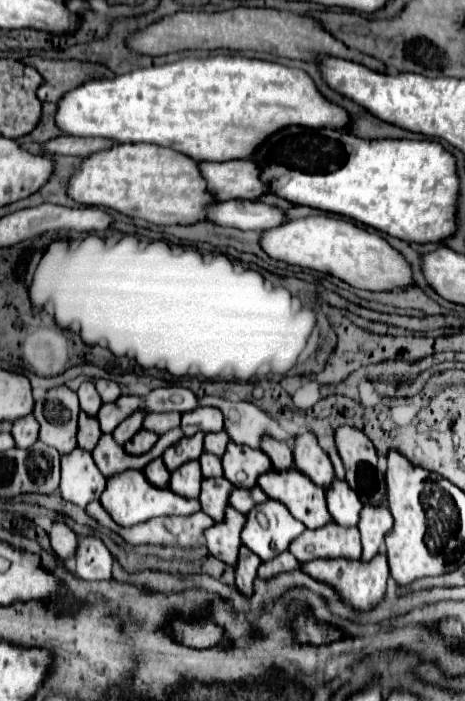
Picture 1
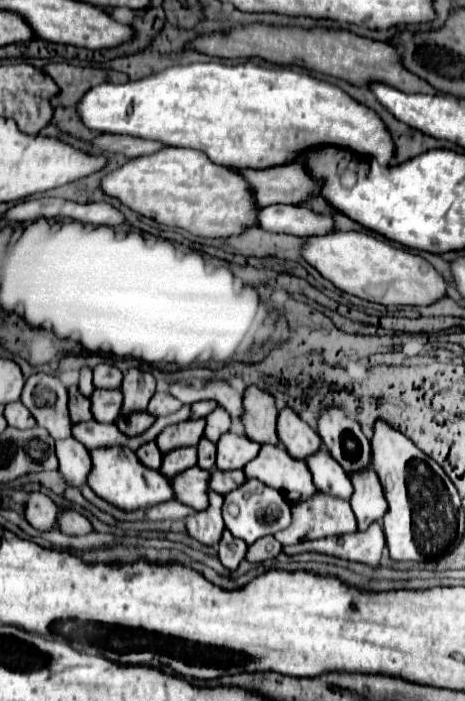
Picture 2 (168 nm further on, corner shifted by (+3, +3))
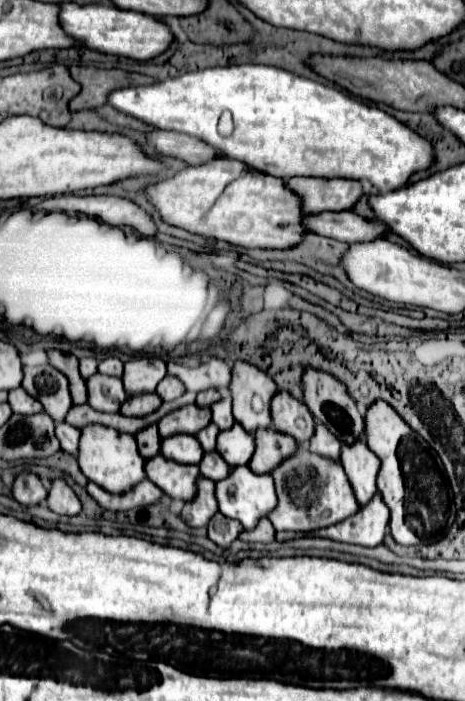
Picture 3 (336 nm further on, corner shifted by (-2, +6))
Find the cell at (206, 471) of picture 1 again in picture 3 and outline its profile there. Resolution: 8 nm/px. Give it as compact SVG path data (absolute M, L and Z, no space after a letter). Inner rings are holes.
M210 423L208 427L204 427L204 429L196 435L196 439L200 441L204 453L216 449L216 437L218 437L218 433L220 433L220 429L218 429L214 423Z

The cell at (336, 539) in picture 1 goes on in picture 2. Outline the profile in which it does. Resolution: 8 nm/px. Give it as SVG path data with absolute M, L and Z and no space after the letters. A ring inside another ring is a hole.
M317 490L309 500L299 500L291 504L291 524L273 536L281 544L295 544L299 540L315 540L315 538L325 538L331 534L351 534L355 530L357 530L357 520L349 502Z

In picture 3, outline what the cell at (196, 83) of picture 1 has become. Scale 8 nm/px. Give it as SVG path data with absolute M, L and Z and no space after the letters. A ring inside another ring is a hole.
M228 65L188 71L152 85L116 89L108 95L108 105L156 129L188 133L202 139L224 157L238 159L258 171L264 171L266 175L280 179L294 175L368 179L378 191L394 191L406 185L414 171L430 167L434 155L434 149L426 139L416 135L410 127L380 107L368 105L334 87L268 65ZM222 111L230 111L234 119L234 133L230 137L222 137L218 133Z

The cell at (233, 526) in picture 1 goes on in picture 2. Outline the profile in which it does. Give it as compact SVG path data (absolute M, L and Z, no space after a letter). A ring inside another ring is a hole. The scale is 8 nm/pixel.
M209 490L209 506L207 506L207 510L189 514L185 518L187 532L195 540L199 540L199 542L203 542L207 546L215 546L219 542L219 534L225 530L223 518L221 518L221 504L223 504L223 496Z

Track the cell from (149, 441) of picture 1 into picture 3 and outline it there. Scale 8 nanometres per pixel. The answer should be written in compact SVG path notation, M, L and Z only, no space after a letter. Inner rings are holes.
M142 393L136 397L128 397L126 403L120 407L120 413L126 417L144 417L150 415L160 407L160 397L156 393Z

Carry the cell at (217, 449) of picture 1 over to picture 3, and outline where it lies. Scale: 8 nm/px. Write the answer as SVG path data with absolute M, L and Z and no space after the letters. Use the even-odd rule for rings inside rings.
M224 395L224 399L214 403L210 409L212 409L212 423L216 423L220 431L226 431L226 429L230 429L234 425L232 397L230 395Z

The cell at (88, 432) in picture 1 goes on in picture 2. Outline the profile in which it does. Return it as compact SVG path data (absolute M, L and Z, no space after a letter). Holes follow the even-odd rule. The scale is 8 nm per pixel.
M77 386L69 388L69 412L71 412L71 420L73 422L85 422L85 420L93 418L91 402L89 402L87 396L83 396L79 392Z

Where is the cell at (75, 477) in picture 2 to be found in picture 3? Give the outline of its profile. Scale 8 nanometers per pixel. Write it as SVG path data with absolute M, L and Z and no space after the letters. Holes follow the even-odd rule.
M58 423L56 425L56 437L62 445L62 451L70 453L70 455L78 455L78 443L80 443L80 431L68 423Z

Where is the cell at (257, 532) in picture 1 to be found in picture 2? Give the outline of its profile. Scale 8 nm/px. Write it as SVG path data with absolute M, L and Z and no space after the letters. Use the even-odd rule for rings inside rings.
M247 478L247 482L243 482L237 490L231 490L223 496L223 522L225 528L235 536L245 540L247 544L255 542L261 536L267 534L275 534L277 530L283 530L289 526L291 522L291 510L289 510L289 502L283 498L283 494L279 494L277 490L265 486L263 482L255 480L255 478Z

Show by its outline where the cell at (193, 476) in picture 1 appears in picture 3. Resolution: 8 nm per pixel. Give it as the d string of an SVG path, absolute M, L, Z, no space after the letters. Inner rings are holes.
M174 435L164 439L160 453L166 459L172 459L176 463L188 463L188 465L198 465L200 459L204 457L198 439L192 435Z

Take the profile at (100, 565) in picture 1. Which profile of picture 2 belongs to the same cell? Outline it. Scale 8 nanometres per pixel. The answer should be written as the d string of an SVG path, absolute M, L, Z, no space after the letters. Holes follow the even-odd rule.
M69 508L59 512L57 524L65 534L87 534L87 532L93 530L93 526L89 524L89 520L83 514L79 514L75 510L69 510Z

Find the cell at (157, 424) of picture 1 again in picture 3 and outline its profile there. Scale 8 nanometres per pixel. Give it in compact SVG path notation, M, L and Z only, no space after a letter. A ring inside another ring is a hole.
M166 375L160 383L158 383L158 387L156 387L156 393L160 395L160 399L162 401L172 401L172 399L178 399L180 395L184 395L184 385L180 383L180 379L176 379L176 377L170 377L170 375Z

